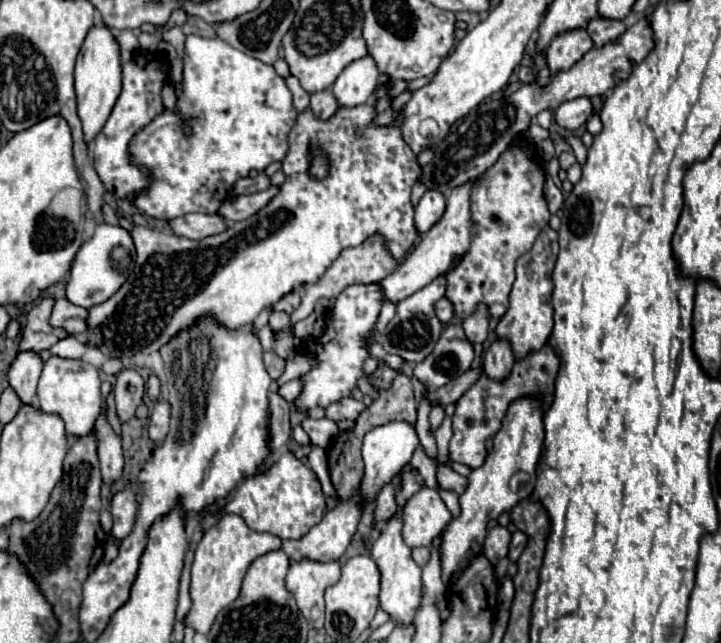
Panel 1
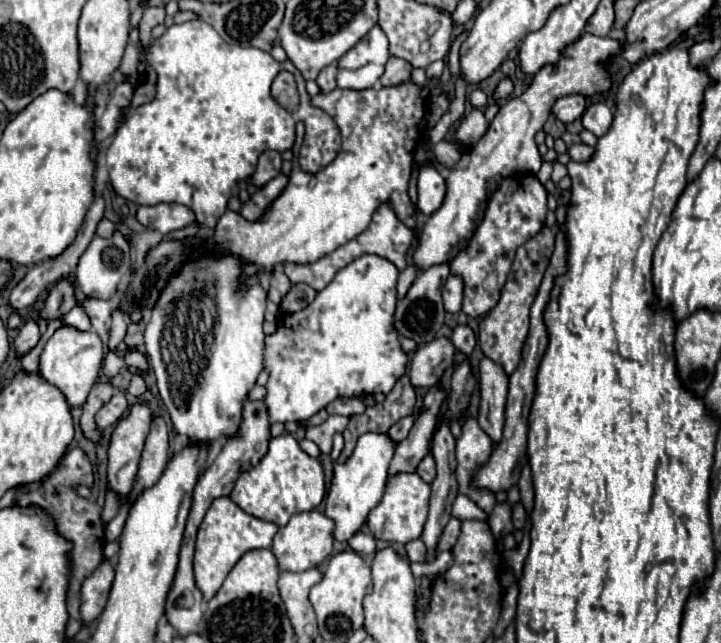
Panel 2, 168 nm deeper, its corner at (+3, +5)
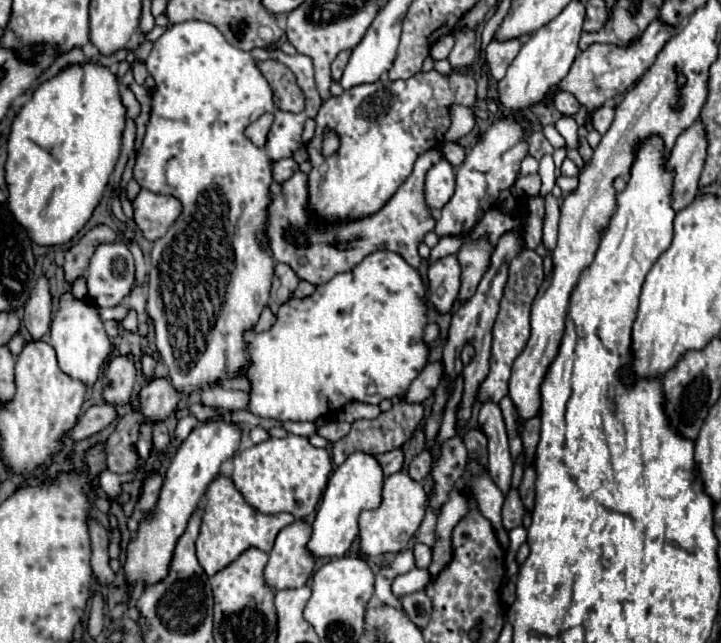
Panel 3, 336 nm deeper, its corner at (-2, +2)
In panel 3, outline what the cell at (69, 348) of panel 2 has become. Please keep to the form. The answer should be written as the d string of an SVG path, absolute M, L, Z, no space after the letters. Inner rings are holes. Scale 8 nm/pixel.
M70 294L60 298L60 308L50 326L50 346L56 350L60 370L70 378L80 380L84 386L94 386L100 376L100 368L112 350L112 342L96 314L96 306L88 300L74 300Z

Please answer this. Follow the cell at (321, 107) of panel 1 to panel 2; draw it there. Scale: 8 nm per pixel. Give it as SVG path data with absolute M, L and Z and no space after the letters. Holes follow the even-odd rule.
M331 63L329 67L325 67L323 71L321 71L321 75L317 77L317 83L319 83L319 87L321 87L321 91L333 91L335 87L337 87L337 83L335 83L335 73L337 73L337 63Z

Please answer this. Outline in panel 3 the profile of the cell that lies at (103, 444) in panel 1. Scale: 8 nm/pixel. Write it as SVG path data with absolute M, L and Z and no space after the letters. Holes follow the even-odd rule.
M118 356L110 360L108 370L106 370L108 386L104 386L102 390L102 400L115 405L127 404L130 400L134 376L136 376L136 368L128 356Z

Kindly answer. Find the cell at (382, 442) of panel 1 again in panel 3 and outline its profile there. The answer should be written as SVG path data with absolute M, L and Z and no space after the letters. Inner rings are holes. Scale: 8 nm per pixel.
M354 452L350 458L338 466L328 482L328 488L322 496L322 502L312 522L314 534L308 542L310 552L316 558L340 558L348 552L352 542L358 536L358 516L362 510L376 510L382 504L382 486L384 472L374 454Z

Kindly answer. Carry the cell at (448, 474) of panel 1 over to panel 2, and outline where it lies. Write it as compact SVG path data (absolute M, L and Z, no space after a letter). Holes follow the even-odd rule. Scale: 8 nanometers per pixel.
M433 455L423 457L423 461L421 461L419 467L417 467L417 473L419 473L419 477L421 477L425 483L431 483L431 481L435 479L435 463L433 463Z

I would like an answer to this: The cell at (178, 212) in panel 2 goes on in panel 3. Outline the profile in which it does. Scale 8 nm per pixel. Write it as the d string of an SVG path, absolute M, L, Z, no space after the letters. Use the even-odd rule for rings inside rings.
M140 190L132 206L136 226L142 230L144 238L152 242L162 238L182 214L182 204L178 202L178 198L154 194L148 190Z

